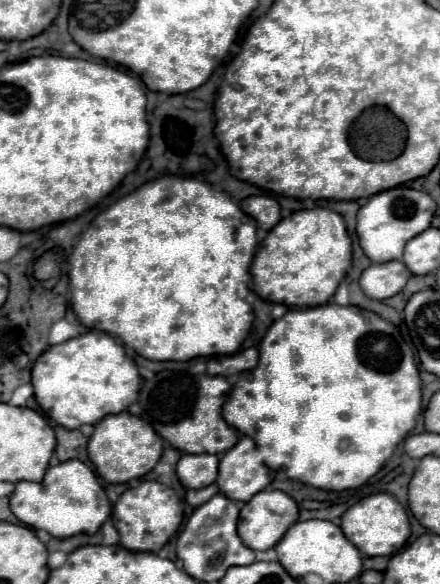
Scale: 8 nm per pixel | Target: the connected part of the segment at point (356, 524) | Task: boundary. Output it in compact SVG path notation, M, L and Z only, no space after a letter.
M376 493L376 495L364 497L356 505L352 505L342 515L340 527L342 527L344 535L360 549L360 553L364 553L368 557L394 555L404 547L404 543L410 537L410 523L408 523L406 509L388 493Z

